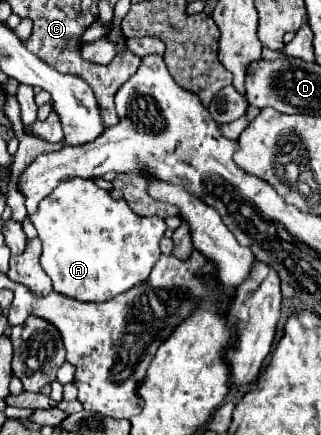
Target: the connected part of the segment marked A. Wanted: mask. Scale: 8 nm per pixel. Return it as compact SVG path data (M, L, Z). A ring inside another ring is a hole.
M67 180L59 184L43 202L37 214L31 216L43 242L41 266L53 280L53 290L83 302L107 302L129 288L141 284L149 278L155 262L161 258L159 242L167 230L163 218L159 216L139 216L125 200L113 200L107 190L95 186L93 180Z

